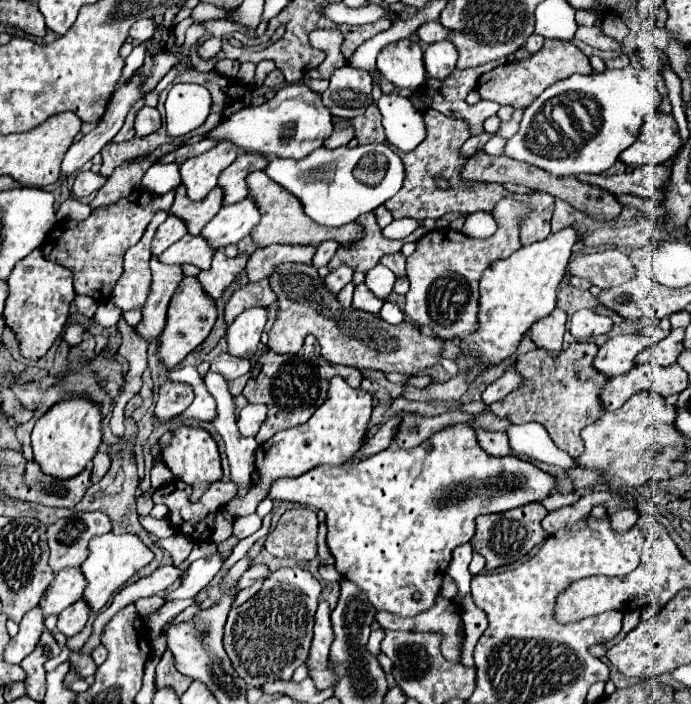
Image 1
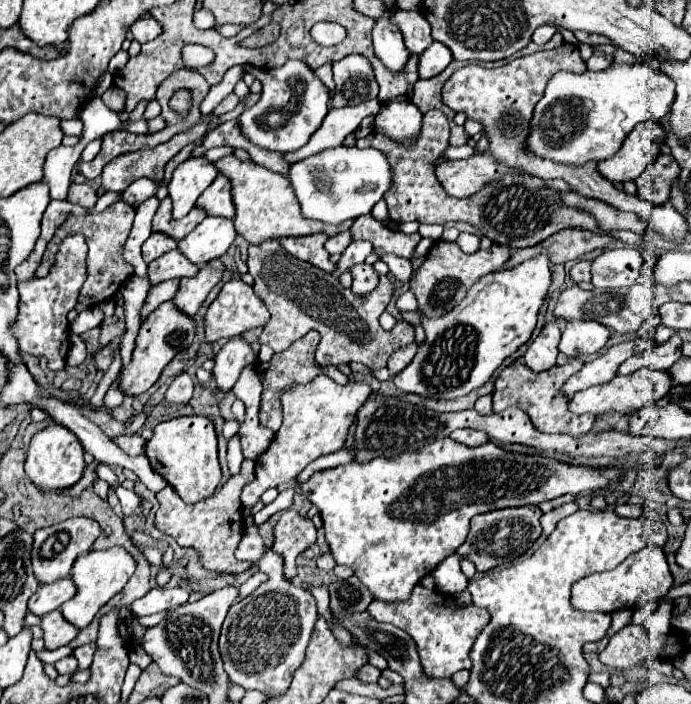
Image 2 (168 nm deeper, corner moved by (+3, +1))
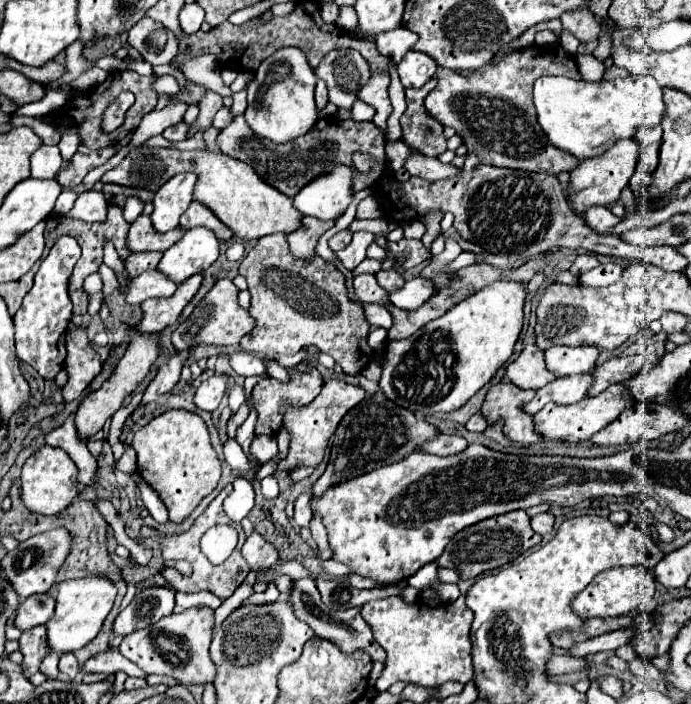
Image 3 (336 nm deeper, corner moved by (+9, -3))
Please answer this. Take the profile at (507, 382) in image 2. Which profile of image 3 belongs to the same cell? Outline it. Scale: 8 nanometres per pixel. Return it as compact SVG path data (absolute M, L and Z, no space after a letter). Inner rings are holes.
M503 379L501 383L491 385L491 389L487 391L481 413L489 423L505 419L505 435L511 441L533 445L539 441L539 435L535 433L533 415L525 413L523 407L535 397L535 393L537 391L519 389L517 385L511 385L511 381Z

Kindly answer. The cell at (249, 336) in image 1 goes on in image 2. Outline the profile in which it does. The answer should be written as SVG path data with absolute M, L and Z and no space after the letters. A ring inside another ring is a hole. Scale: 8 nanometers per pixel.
M233 337L229 343L217 353L215 357L215 367L213 367L213 379L219 391L227 393L233 389L235 381L239 379L239 373L245 365L253 363L255 355L253 349L241 339Z

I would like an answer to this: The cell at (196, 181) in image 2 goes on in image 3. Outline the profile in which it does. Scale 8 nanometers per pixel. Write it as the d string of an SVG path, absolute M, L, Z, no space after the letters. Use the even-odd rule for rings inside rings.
M179 173L175 177L171 177L153 197L153 213L151 213L151 221L153 221L153 227L159 231L159 233L165 233L165 231L171 231L179 225L179 217L187 211L187 205L193 201L193 189L195 189L195 173Z

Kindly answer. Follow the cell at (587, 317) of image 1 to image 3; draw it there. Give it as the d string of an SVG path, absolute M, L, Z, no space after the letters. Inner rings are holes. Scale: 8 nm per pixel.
M553 345L551 349L545 351L547 369L555 377L587 373L595 369L597 357L599 357L599 349L595 349L595 345L581 345L579 349L567 345Z

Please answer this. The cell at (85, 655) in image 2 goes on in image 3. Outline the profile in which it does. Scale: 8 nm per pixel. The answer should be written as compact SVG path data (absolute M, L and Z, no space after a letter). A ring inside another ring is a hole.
M63 653L61 655L61 661L59 661L59 679L63 681L75 681L77 673L79 673L79 663L75 661L75 655L73 653Z

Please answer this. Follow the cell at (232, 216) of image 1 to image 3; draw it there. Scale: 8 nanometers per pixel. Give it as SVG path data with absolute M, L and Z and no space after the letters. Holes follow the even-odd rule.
M193 227L173 247L163 253L157 269L175 283L183 283L195 273L205 271L219 257L219 241L211 229Z

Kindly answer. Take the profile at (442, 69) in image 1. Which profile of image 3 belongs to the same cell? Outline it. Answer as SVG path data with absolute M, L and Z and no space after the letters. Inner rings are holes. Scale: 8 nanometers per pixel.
M409 51L397 65L397 71L403 87L421 87L435 75L437 67L439 65L433 57L427 57L421 51Z

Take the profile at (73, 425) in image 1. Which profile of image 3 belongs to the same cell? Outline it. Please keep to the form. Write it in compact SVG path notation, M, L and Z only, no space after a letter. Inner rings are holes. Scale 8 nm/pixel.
M43 445L23 465L21 499L29 511L41 515L55 515L63 511L77 497L77 465L61 447Z

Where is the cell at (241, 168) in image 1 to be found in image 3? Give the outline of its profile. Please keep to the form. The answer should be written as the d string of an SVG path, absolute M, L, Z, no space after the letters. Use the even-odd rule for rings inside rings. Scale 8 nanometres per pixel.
M193 201L189 205L189 209L181 215L181 223L179 225L187 227L187 229L191 229L191 227L207 227L207 229L215 231L215 235L219 239L231 239L233 237L231 229L227 229L227 225L223 225L215 217L215 213L211 213L207 209L207 205L201 205L201 201Z

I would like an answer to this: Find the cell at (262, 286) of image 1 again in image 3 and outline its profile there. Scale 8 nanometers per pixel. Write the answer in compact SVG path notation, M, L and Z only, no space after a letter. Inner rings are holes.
M219 279L215 287L205 295L205 299L195 307L195 311L189 315L187 321L183 321L175 331L173 331L173 345L177 351L189 349L193 345L209 343L217 347L229 347L229 345L239 345L241 339L255 329L255 319L245 311L239 301L237 301L239 289L233 285L231 279Z

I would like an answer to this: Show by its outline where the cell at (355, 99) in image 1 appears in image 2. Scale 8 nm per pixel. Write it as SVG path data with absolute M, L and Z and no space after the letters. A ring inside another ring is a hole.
M347 55L333 63L335 97L331 107L357 105L365 99L377 97L377 81L373 77L373 67L363 55Z

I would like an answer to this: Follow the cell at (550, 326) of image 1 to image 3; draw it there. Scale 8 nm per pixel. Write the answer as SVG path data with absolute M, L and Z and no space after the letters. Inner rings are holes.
M525 345L523 353L507 365L507 379L521 389L541 389L551 383L555 375L543 361L543 351L537 345Z

